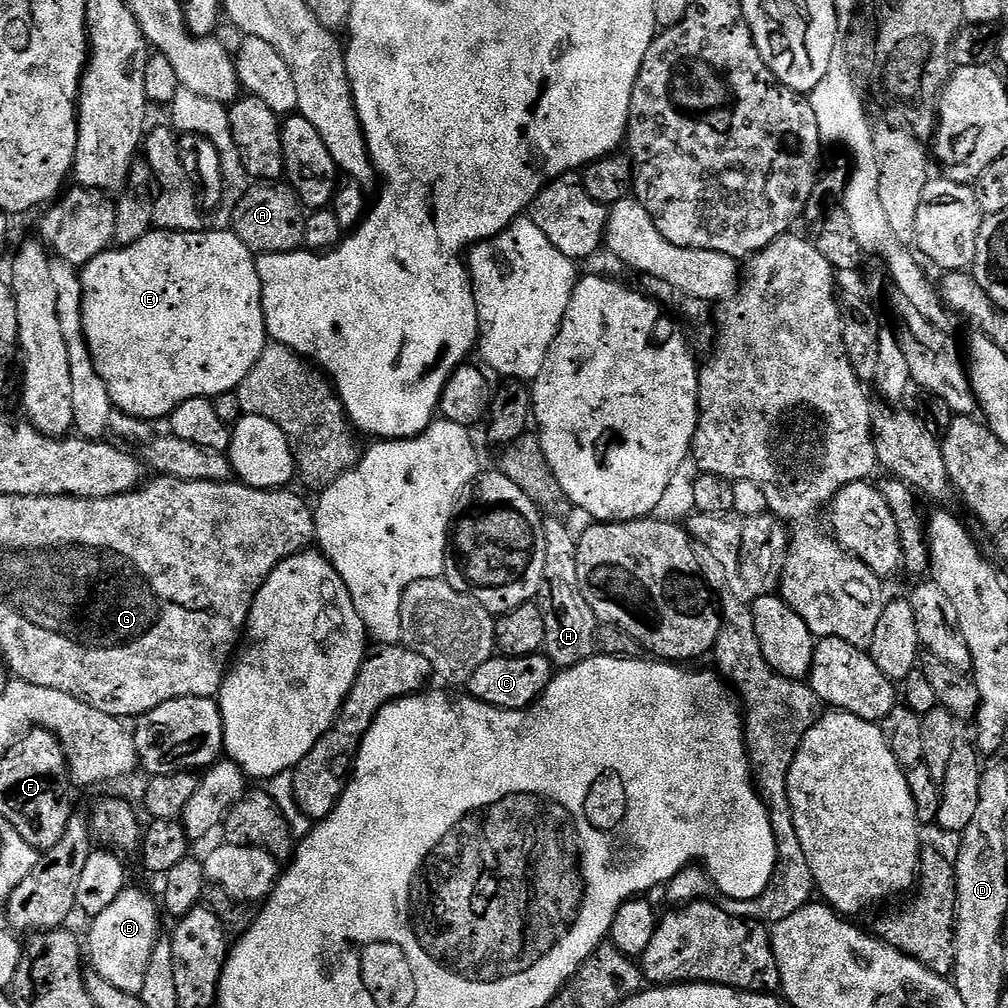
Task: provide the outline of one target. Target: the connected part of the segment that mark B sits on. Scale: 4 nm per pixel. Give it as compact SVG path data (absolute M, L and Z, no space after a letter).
M132 886L125 887L118 898L114 898L114 902L102 910L102 914L91 917L92 929L88 932L88 944L86 940L86 956L92 959L91 967L94 971L106 978L106 982L114 982L118 990L139 994L156 942L162 936L160 916L162 912L157 901L155 904L146 893Z

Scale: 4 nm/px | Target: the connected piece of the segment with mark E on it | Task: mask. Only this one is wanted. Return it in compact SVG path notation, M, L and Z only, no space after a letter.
M153 230L145 234L138 242L113 246L107 252L95 256L89 264L83 265L80 272L82 282L82 322L84 333L90 346L90 354L94 358L94 366L106 382L106 390L110 394L113 405L119 411L130 414L139 420L157 422L163 418L171 417L172 411L182 402L190 398L207 396L215 398L227 392L235 392L236 387L254 370L254 362L262 358L262 350L270 343L268 327L264 321L262 310L262 286L256 269L257 257L239 240L235 232L166 232Z

